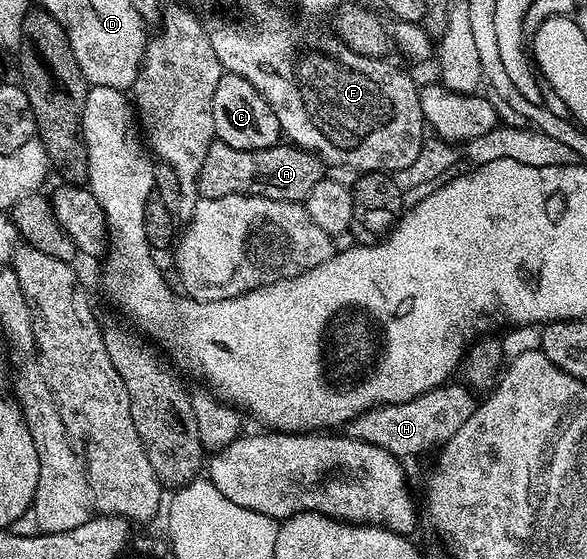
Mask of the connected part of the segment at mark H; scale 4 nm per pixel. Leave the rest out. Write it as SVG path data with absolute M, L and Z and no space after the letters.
M452 381L443 387L436 387L410 401L379 404L347 424L347 434L397 457L420 455L423 451L435 452L448 443L450 437L462 429L462 425L466 425L478 406L477 400L472 400L473 392L467 386L458 387L455 383Z

